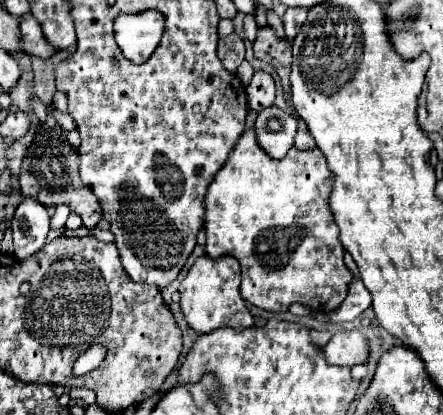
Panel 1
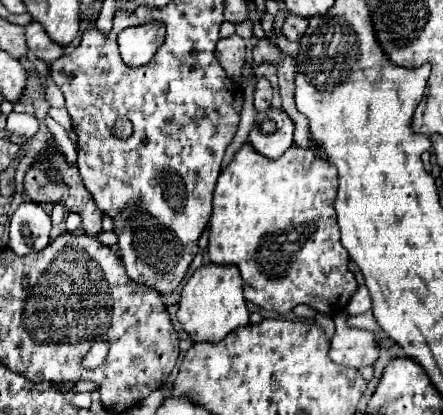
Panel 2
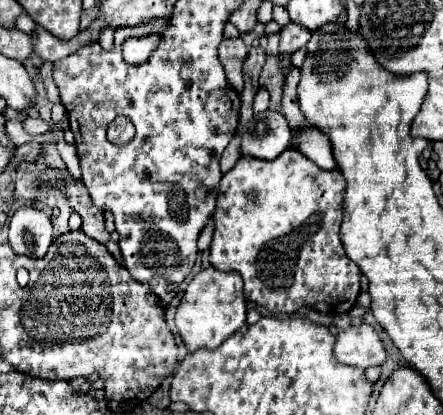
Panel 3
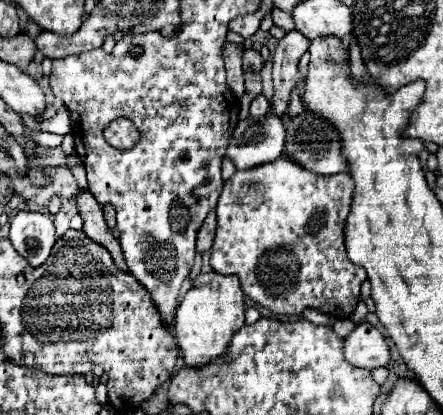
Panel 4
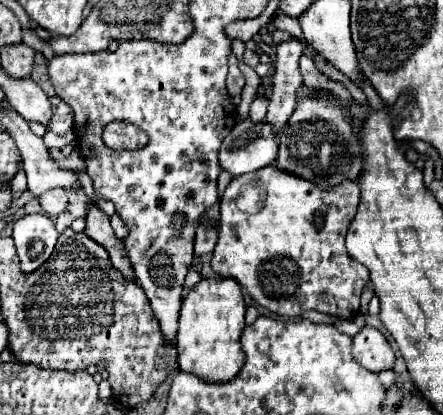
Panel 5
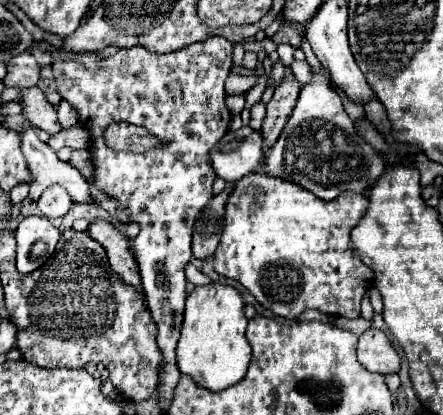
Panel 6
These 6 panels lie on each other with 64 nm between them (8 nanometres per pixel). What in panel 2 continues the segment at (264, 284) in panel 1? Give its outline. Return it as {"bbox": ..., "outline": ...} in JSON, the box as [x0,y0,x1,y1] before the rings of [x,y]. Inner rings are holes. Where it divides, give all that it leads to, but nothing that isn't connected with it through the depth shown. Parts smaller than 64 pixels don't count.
{"bbox":[208,144,356,314],"outline":[[[242,144],[232,162],[220,172],[214,188],[212,216],[208,224],[210,262],[236,264],[244,280],[244,298],[268,312],[286,314],[296,304],[306,304],[322,314],[340,314],[356,288],[356,280],[348,270],[348,252],[340,244],[334,212],[336,188],[336,168],[316,154],[316,150],[292,146],[278,160],[270,160],[256,152],[252,144]]]}

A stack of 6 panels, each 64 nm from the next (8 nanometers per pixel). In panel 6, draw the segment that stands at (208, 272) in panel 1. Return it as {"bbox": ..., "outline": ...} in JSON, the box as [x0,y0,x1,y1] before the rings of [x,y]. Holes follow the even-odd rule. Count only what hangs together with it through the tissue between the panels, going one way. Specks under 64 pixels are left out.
{"bbox":[176,284,250,390],"outline":[[[206,284],[196,286],[190,296],[186,298],[186,310],[184,310],[184,322],[182,322],[182,336],[176,346],[176,364],[182,374],[192,376],[200,386],[208,390],[224,390],[244,378],[244,372],[248,368],[250,360],[250,344],[244,336],[246,332],[246,316],[244,316],[244,300],[240,292],[230,284]]]}

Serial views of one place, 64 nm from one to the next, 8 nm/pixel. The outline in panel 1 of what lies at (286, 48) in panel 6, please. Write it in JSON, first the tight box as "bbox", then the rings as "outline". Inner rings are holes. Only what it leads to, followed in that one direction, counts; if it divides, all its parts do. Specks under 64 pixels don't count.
{"bbox":[284,8,308,38],"outline":[[[288,8],[284,14],[284,32],[288,38],[294,38],[298,28],[306,22],[308,16],[308,8]]]}

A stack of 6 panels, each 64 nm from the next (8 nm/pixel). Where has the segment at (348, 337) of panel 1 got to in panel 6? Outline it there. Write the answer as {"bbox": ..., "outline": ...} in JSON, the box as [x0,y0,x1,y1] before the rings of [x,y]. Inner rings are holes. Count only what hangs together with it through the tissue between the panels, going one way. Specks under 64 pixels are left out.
{"bbox":[356,328,400,374],"outline":[[[376,328],[366,330],[358,338],[356,354],[358,354],[358,362],[370,372],[390,374],[390,372],[398,372],[400,368],[398,352],[392,348],[388,336]]]}

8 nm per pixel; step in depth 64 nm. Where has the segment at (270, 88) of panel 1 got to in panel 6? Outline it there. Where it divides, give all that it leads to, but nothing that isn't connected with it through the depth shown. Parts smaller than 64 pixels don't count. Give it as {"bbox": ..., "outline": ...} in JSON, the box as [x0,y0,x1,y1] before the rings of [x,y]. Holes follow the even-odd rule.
{"bbox":[250,100,266,128],"outline":[[[260,100],[260,102],[256,102],[254,106],[252,106],[252,110],[250,110],[250,126],[252,128],[262,128],[262,122],[264,122],[264,114],[266,114],[266,104]]]}

